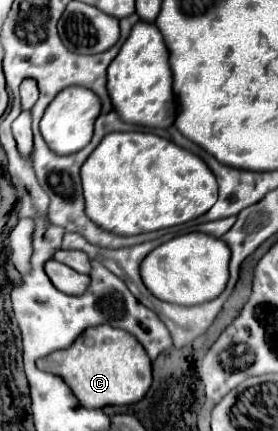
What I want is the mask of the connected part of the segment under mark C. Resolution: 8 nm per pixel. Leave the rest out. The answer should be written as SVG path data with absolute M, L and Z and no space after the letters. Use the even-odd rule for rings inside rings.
M110 325L86 329L68 349L38 359L36 367L64 379L74 397L88 409L136 403L146 395L152 383L152 363L144 347L130 333Z

